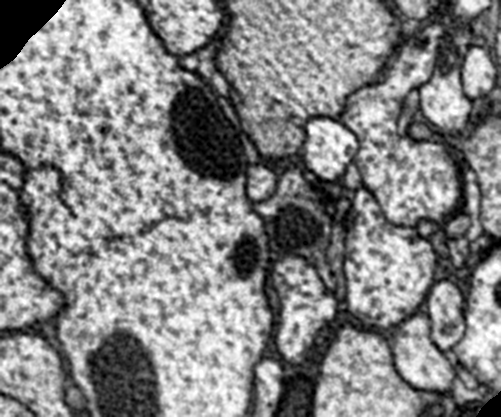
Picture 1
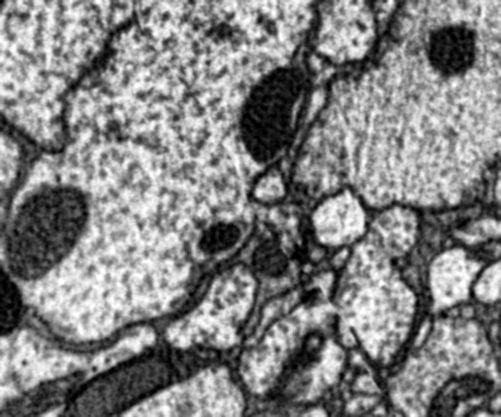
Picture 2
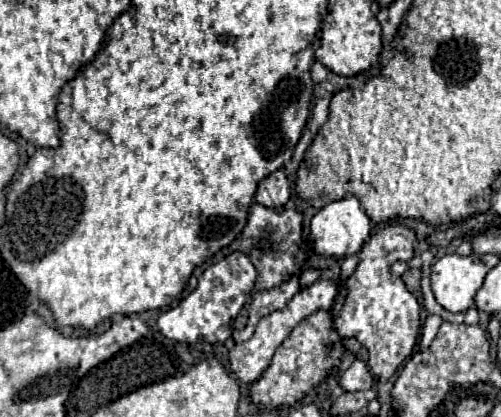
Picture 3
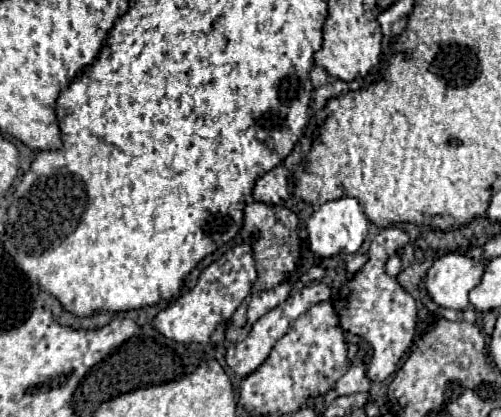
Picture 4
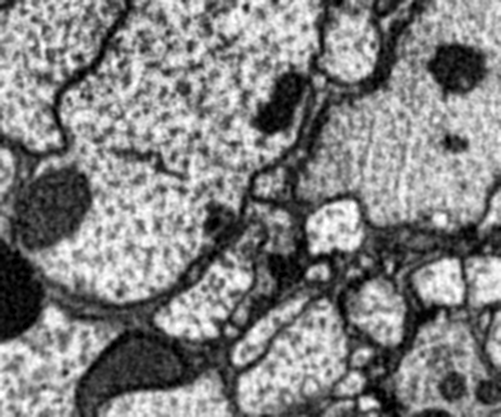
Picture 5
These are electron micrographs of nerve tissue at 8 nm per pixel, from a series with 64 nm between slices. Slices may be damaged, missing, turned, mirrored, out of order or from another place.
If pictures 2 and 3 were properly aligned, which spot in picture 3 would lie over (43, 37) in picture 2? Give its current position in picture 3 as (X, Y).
(38, 30)

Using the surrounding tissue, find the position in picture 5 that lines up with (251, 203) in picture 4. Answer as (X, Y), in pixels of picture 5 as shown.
(251, 203)

